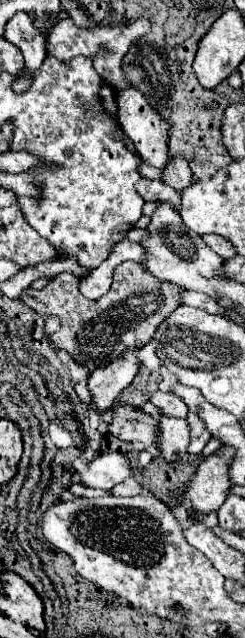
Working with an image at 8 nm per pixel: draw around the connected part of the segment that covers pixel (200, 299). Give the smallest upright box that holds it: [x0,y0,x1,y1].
[182,292,226,316]

